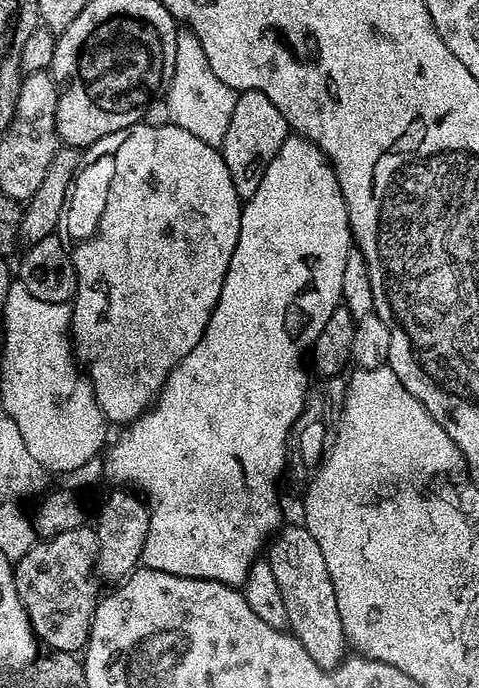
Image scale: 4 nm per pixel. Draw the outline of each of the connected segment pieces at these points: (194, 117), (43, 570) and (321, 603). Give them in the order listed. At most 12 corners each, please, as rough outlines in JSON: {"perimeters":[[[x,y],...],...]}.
{"perimeters":[[[181,31],[166,93],[172,123],[220,148],[237,89]],[[96,533],[41,539],[15,561],[41,645],[76,654],[98,603]],[[314,534],[271,537],[266,559],[288,628],[318,666],[350,645]]]}

